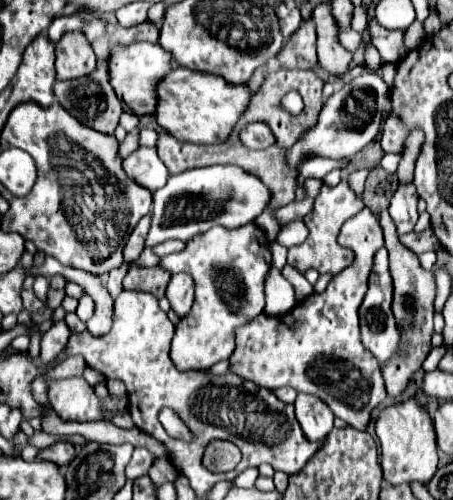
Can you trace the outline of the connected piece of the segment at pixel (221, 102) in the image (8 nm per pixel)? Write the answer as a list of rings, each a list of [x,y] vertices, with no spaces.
[[[176,68],[170,70],[156,86],[158,102],[154,116],[162,130],[182,142],[220,144],[228,138],[250,96],[252,92],[248,86],[228,86],[220,76]]]

